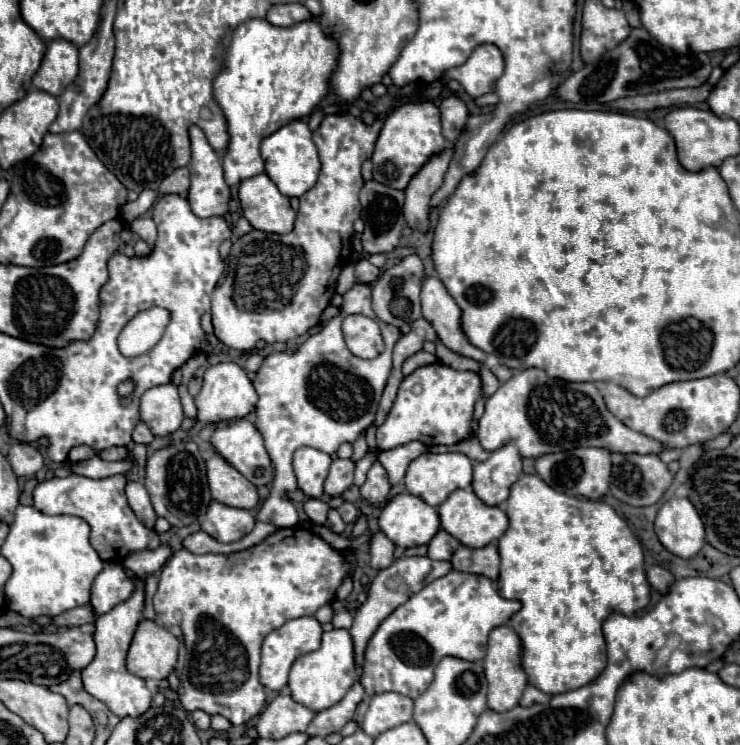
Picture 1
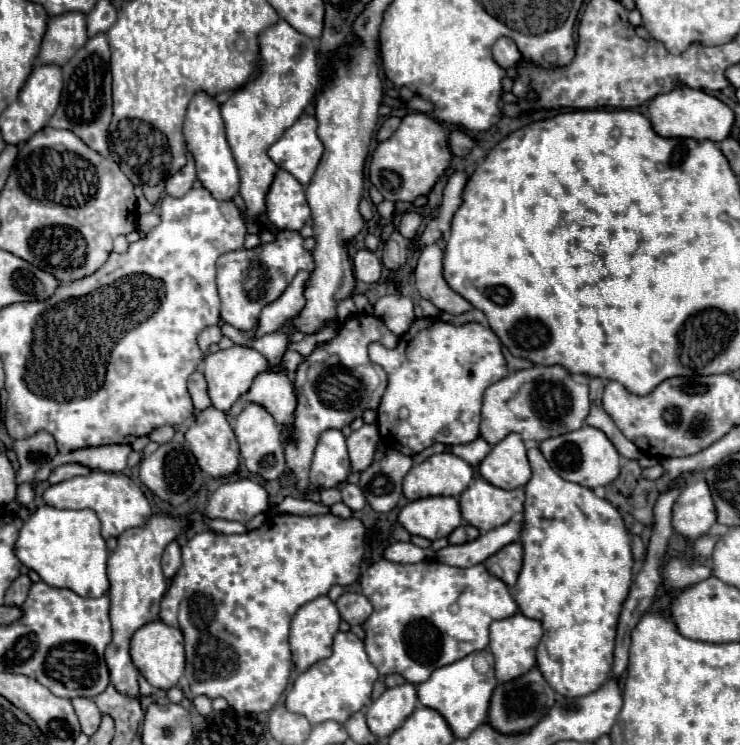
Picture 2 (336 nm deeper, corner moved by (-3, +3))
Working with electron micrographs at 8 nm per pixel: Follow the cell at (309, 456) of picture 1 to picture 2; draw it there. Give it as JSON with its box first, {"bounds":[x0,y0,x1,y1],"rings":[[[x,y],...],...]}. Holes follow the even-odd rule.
{"bounds":[310,430,350,488],"rings":[[[326,430],[316,446],[310,484],[314,488],[334,488],[342,484],[350,474],[350,458],[346,450],[346,438],[340,430]]]}

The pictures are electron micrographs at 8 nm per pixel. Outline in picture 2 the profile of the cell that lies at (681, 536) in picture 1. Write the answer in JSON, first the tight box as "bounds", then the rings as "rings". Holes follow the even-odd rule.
{"bounds":[672,476,716,538],"rings":[[[702,476],[686,482],[672,506],[672,526],[686,538],[700,538],[716,522],[710,488]]]}

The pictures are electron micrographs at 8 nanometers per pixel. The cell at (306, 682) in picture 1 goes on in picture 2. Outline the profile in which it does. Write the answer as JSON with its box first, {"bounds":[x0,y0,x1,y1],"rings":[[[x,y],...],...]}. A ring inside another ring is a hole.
{"bounds":[286,632,378,726],"rings":[[[338,632],[334,638],[332,656],[312,664],[296,678],[292,690],[286,696],[286,708],[290,712],[306,716],[312,726],[326,720],[346,724],[352,714],[372,704],[372,688],[376,680],[378,670],[374,668],[374,664],[370,664],[370,658],[364,650],[364,642],[352,632]]]}

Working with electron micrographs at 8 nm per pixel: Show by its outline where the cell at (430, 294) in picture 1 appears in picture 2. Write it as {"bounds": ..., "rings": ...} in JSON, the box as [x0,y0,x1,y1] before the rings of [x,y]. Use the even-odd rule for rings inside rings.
{"bounds":[414,244,472,314],"rings":[[[438,244],[426,246],[420,252],[416,270],[414,270],[416,288],[422,298],[430,300],[434,306],[438,306],[442,312],[450,314],[462,314],[472,308],[472,304],[456,294],[442,276],[442,248]]]}

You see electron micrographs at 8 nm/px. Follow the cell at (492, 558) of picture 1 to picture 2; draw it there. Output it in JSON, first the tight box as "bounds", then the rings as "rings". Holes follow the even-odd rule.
{"bounds":[484,542,522,586],"rings":[[[512,542],[508,546],[504,546],[500,552],[496,552],[494,556],[490,556],[484,566],[488,568],[490,574],[498,576],[502,582],[506,582],[508,586],[516,584],[516,578],[522,570],[522,544],[520,542]]]}

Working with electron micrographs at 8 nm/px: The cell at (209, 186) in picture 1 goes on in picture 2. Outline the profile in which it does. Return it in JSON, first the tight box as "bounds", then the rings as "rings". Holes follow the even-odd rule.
{"bounds":[184,90,240,200],"rings":[[[202,90],[194,94],[186,112],[186,120],[184,120],[184,138],[186,138],[186,148],[192,154],[194,164],[196,164],[196,176],[204,184],[204,188],[218,200],[232,200],[240,188],[238,168],[234,164],[230,146],[226,142],[226,130],[224,130],[224,120],[220,114],[220,104],[214,96]]]}

